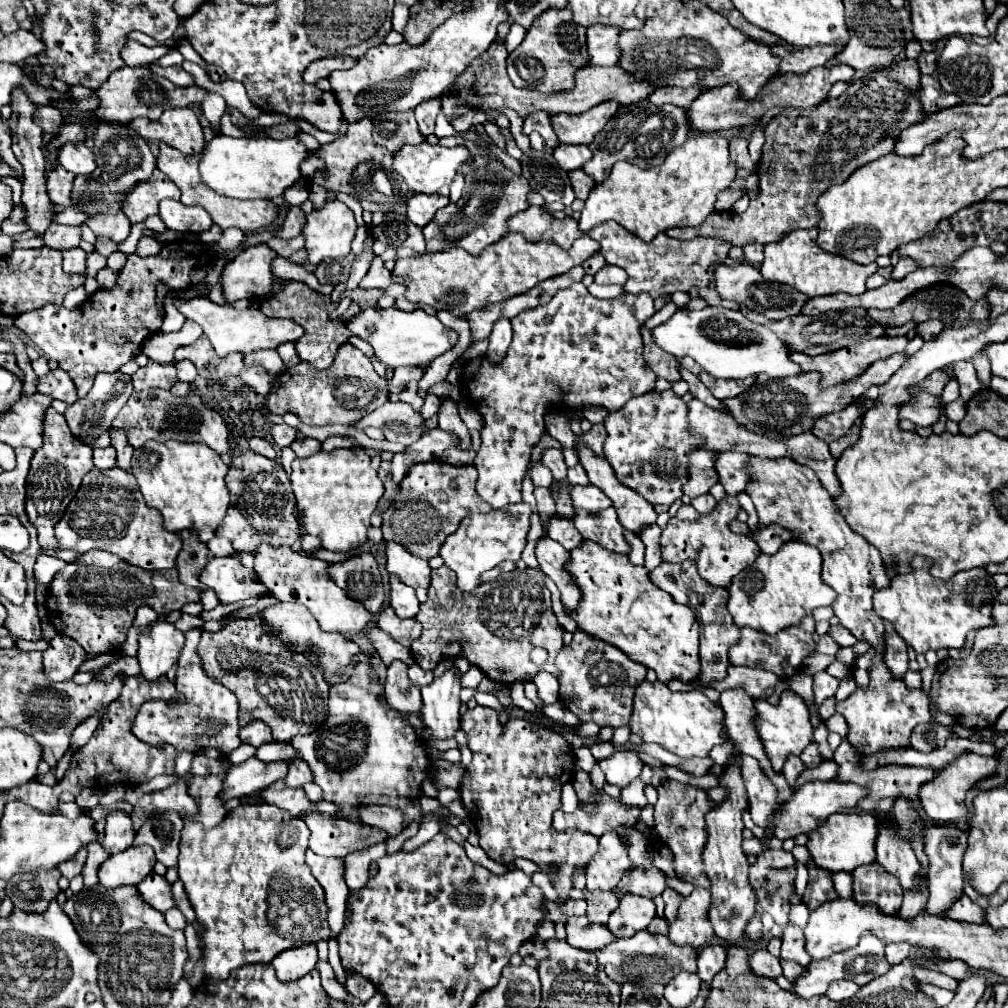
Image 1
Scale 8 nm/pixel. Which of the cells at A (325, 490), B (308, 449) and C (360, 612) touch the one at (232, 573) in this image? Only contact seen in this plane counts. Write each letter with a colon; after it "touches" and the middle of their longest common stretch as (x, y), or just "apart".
A: apart
B: apart
C: touches (260, 581)

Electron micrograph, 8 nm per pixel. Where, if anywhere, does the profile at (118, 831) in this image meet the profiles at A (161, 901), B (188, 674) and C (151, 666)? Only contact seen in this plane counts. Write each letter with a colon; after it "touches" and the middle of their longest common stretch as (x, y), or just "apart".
A: apart
B: apart
C: apart

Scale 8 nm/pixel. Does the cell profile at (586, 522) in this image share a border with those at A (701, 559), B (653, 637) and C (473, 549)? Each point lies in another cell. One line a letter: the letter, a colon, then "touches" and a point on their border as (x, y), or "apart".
A: apart
B: touches (605, 548)
C: apart

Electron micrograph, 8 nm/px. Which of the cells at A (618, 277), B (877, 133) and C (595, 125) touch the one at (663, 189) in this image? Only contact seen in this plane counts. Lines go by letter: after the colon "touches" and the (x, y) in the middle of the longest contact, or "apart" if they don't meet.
A: apart
B: touches (691, 226)
C: apart

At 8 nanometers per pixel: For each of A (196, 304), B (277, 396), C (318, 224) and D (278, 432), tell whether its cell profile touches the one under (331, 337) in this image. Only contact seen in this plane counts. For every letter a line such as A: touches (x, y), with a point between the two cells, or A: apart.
A: touches (285, 318)
B: touches (334, 359)
C: apart
D: apart

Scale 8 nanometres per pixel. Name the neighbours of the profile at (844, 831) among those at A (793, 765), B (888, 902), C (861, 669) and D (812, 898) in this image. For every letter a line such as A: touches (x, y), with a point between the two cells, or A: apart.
A: apart
B: touches (863, 864)
C: apart
D: touches (820, 868)

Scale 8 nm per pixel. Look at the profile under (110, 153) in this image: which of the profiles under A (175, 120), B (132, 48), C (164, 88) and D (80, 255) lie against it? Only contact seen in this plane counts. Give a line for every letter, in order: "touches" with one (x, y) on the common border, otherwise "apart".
A: touches (142, 139)
B: apart
C: touches (113, 124)
D: apart

